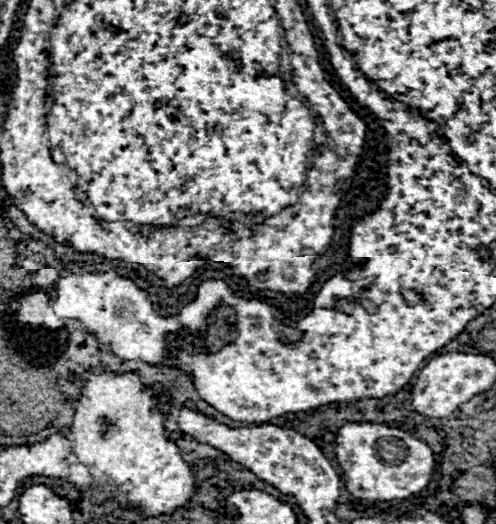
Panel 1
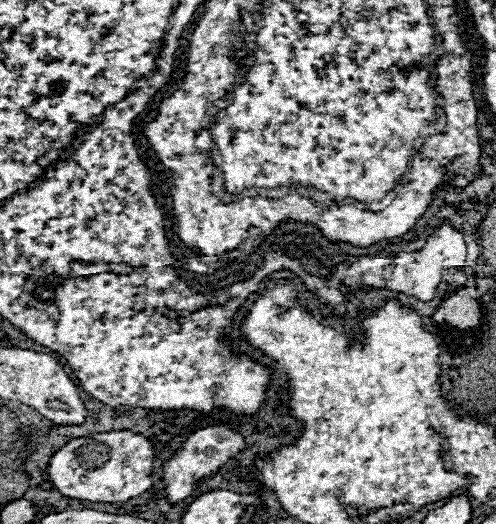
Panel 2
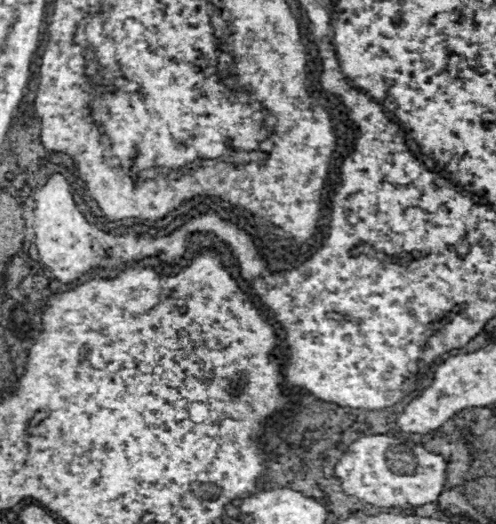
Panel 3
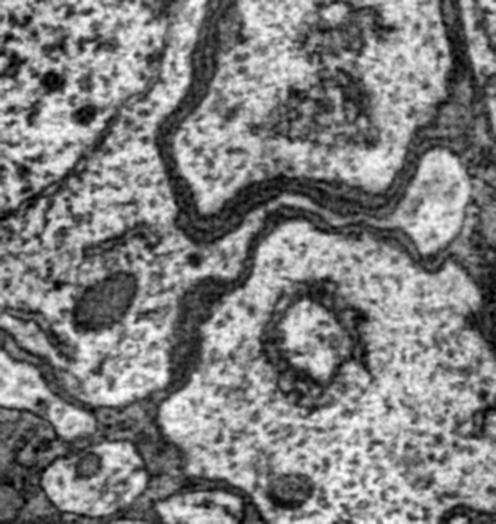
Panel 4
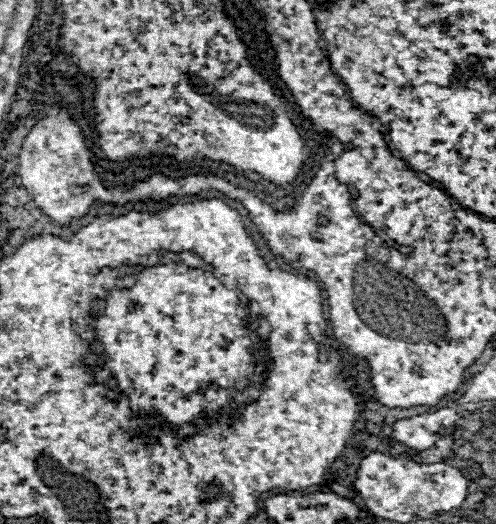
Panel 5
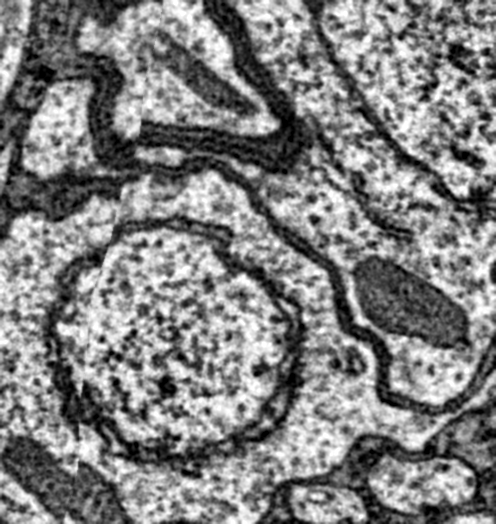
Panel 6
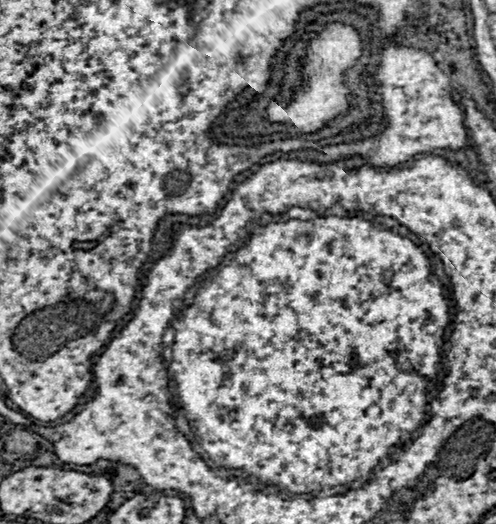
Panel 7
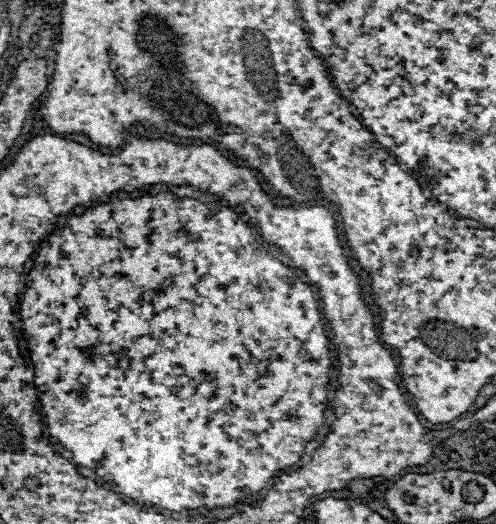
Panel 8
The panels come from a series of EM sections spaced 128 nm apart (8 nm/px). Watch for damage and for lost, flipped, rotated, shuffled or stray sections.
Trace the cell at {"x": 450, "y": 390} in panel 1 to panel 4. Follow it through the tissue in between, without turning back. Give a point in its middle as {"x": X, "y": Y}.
{"x": 13, "y": 384}

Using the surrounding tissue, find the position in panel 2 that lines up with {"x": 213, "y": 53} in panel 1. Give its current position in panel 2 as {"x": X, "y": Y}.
{"x": 283, "y": 53}

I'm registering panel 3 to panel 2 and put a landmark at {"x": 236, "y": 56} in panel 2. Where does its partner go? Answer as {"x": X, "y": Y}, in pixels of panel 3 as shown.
{"x": 269, "y": 56}

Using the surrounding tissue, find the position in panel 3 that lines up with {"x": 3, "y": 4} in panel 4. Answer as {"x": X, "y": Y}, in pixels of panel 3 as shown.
{"x": 492, "y": 4}

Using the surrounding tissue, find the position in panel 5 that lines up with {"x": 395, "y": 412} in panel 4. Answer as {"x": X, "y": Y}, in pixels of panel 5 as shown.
{"x": 100, "y": 412}

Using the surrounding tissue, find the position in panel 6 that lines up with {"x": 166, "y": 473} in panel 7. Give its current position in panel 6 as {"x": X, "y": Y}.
{"x": 321, "y": 464}

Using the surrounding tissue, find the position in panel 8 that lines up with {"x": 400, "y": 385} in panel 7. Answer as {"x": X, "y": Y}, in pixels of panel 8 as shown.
{"x": 85, "y": 385}

